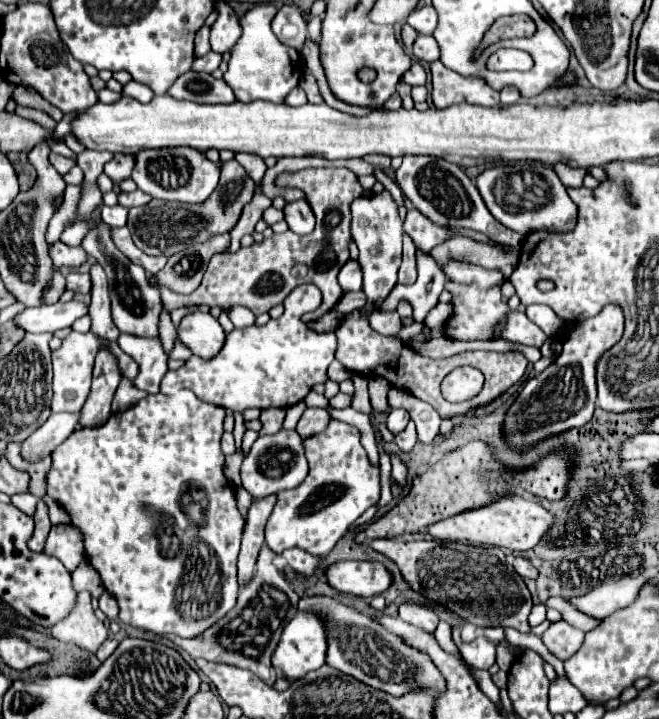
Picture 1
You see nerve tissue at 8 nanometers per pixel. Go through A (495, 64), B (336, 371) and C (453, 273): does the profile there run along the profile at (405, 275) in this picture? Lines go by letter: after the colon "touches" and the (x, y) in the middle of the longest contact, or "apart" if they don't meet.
A: apart
B: apart
C: apart

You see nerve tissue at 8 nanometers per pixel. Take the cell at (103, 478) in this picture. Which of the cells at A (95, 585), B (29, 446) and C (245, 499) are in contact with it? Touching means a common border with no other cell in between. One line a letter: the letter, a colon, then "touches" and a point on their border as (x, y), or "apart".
A: touches (96, 571)
B: touches (63, 442)
C: touches (237, 506)

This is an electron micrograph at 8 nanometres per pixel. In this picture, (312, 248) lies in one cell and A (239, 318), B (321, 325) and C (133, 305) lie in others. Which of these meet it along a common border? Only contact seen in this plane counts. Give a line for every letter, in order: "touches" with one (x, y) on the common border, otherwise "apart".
A: touches (244, 308)
B: touches (321, 316)
C: touches (156, 290)

